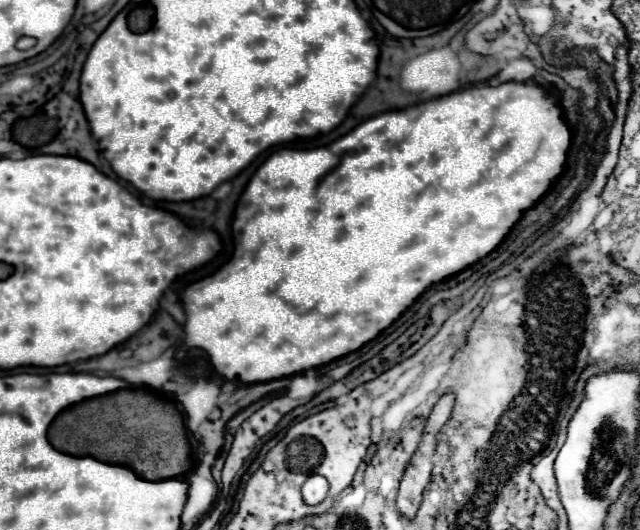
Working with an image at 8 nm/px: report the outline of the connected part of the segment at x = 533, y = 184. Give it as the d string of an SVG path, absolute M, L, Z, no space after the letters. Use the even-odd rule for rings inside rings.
M504 82L498 86L472 86L412 108L378 114L356 126L346 138L328 148L326 146L312 150L282 148L274 152L254 172L236 204L232 228L242 230L242 242L238 244L236 252L212 276L206 276L190 284L182 294L182 308L186 312L186 322L184 322L184 342L176 352L178 360L182 360L182 356L186 356L190 348L198 348L206 354L210 366L214 368L214 372L218 372L218 376L226 378L228 382L258 384L278 380L284 376L294 376L310 368L324 366L350 352L356 352L360 346L374 340L387 329L430 284L456 275L474 265L486 254L490 254L504 240L508 230L518 222L522 212L532 208L538 202L538 198L548 190L552 180L562 172L568 146L570 146L570 130L564 124L562 110L558 108L556 98L546 94L546 90L536 84L526 86L522 82ZM350 154L354 154L354 158L344 166L344 176L340 176L342 172L338 172L338 164Z

